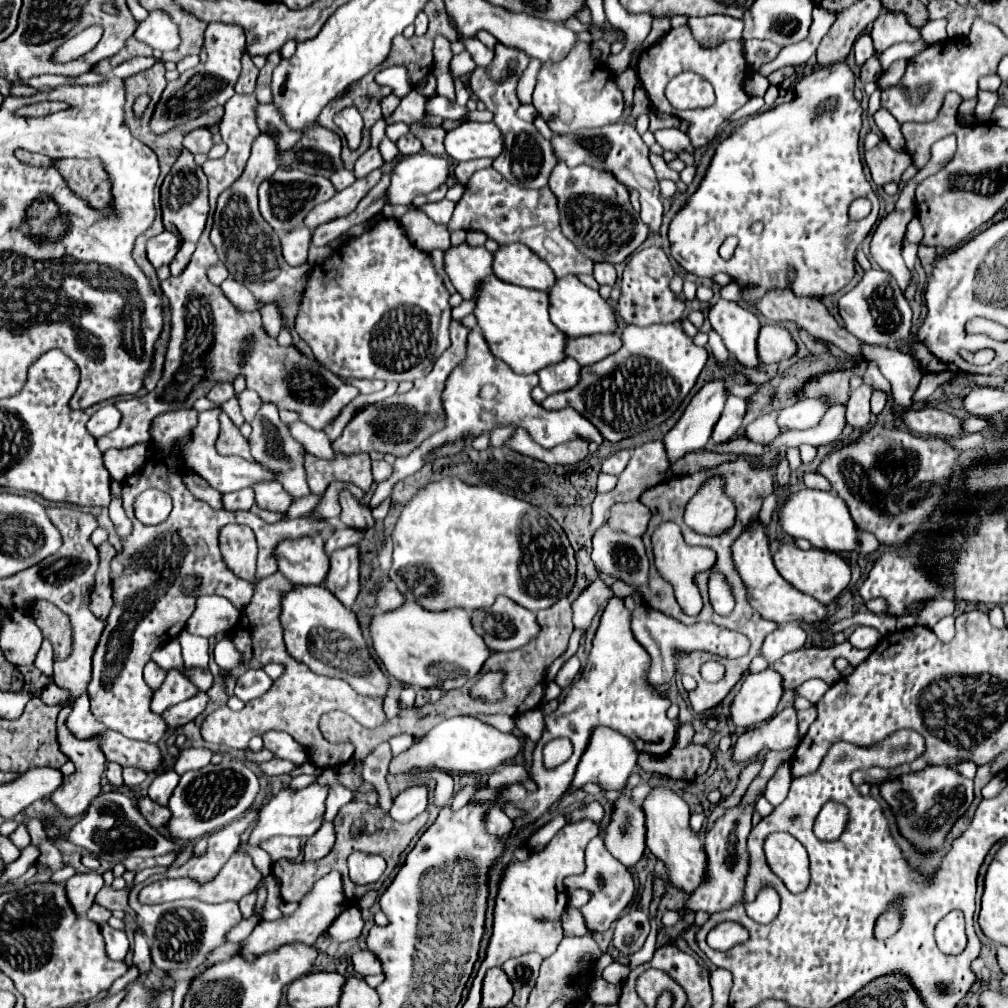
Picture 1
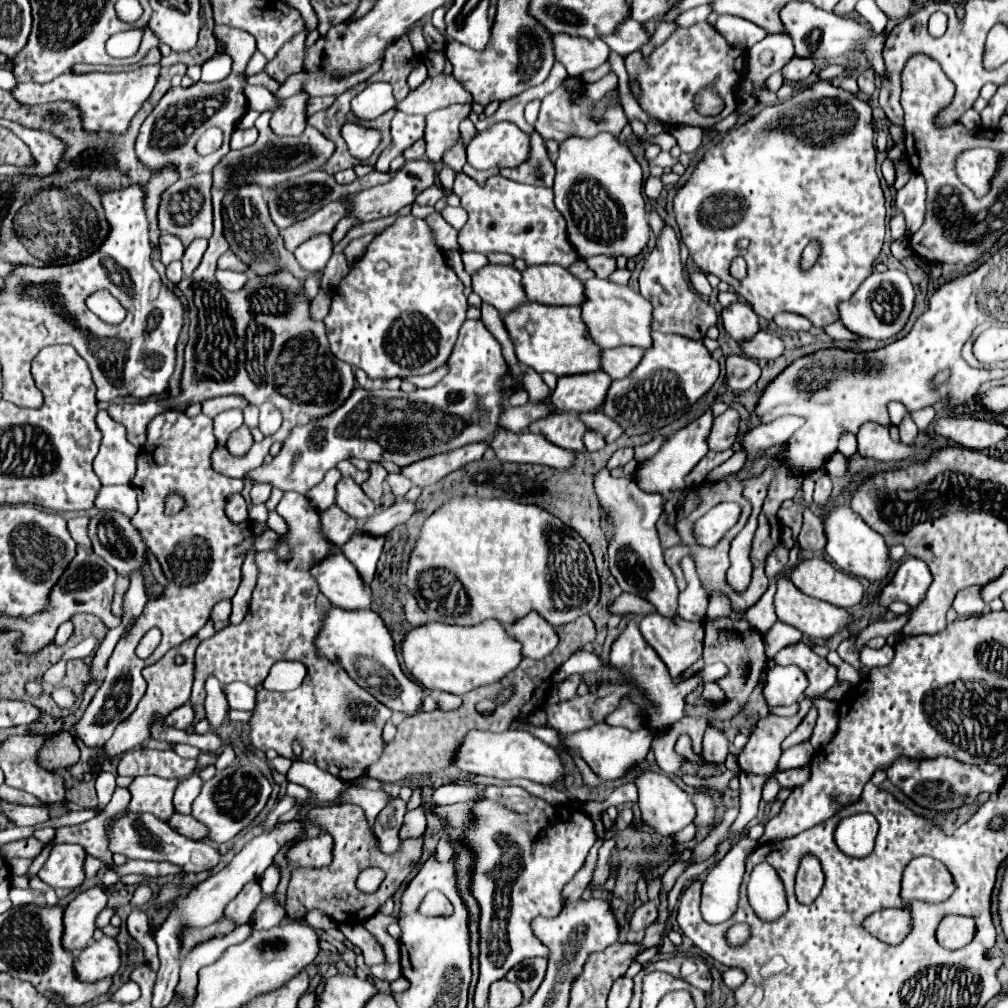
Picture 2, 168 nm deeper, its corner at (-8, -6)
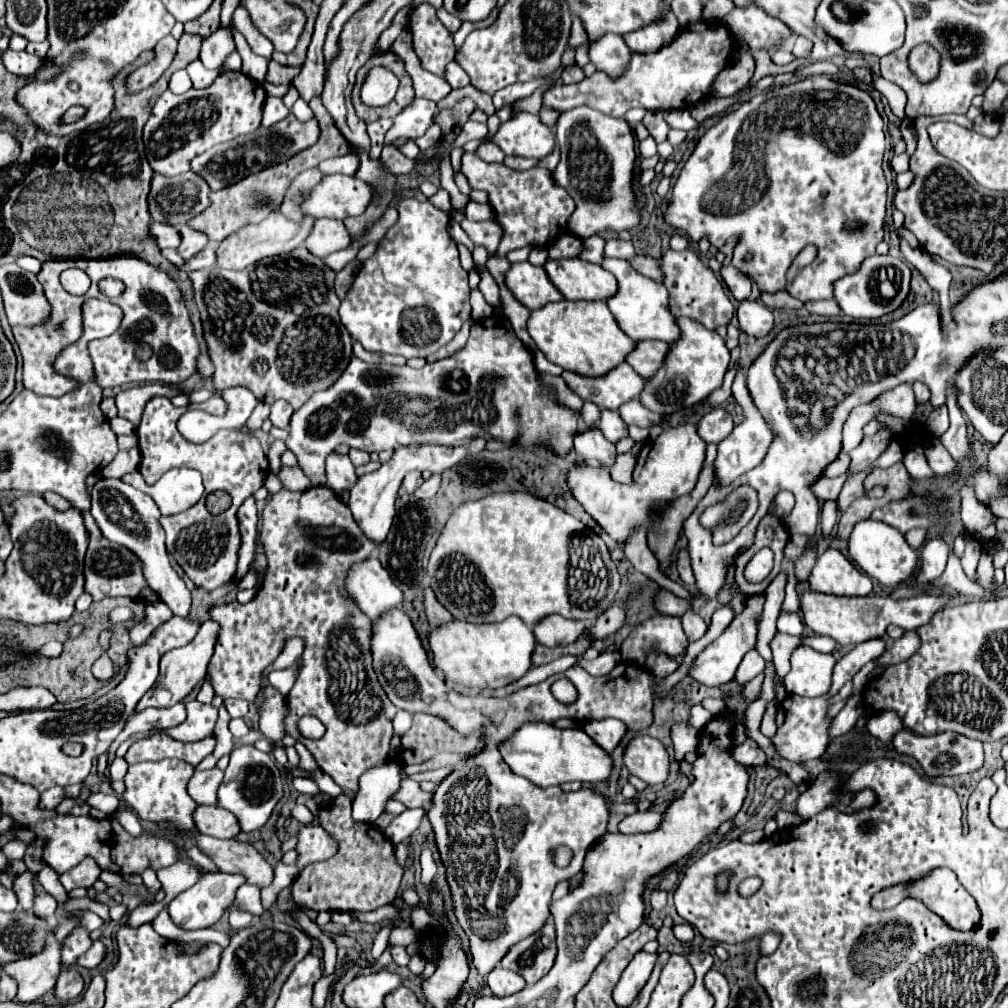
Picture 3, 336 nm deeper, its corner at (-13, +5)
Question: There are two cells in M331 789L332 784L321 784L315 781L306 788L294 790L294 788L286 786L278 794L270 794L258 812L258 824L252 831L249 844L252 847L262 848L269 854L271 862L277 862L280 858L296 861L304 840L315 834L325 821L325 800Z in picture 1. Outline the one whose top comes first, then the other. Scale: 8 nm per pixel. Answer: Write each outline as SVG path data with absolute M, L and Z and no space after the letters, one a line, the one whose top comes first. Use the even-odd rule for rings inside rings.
M318 781L312 782L306 788L294 790L286 786L276 795L268 796L267 801L261 806L258 824L249 839L252 847L259 847L262 841L274 836L298 837L307 839L320 829L324 820L325 800L332 789L332 784L321 784Z
M279 835L267 838L259 844L259 847L269 854L271 862L277 862L280 858L296 861L303 843L304 840L298 837Z

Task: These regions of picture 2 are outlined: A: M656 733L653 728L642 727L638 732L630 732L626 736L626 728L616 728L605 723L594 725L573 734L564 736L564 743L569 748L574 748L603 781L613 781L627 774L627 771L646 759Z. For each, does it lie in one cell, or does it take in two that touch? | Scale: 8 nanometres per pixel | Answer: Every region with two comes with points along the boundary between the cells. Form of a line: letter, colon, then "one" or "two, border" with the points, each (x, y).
A: one

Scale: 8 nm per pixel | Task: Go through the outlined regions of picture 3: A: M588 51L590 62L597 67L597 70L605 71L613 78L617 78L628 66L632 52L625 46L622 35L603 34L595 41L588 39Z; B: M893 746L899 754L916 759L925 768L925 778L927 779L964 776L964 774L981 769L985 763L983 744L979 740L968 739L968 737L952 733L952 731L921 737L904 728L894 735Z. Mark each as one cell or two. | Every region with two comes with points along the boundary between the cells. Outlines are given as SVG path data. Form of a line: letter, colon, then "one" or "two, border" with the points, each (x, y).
A: one
B: one

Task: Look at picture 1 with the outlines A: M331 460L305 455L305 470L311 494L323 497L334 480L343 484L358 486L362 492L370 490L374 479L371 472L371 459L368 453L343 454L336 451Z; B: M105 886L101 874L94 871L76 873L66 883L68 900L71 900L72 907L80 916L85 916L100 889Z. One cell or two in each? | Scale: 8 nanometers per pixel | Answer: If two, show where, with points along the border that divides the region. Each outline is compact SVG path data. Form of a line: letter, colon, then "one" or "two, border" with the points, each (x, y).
A: one
B: one

